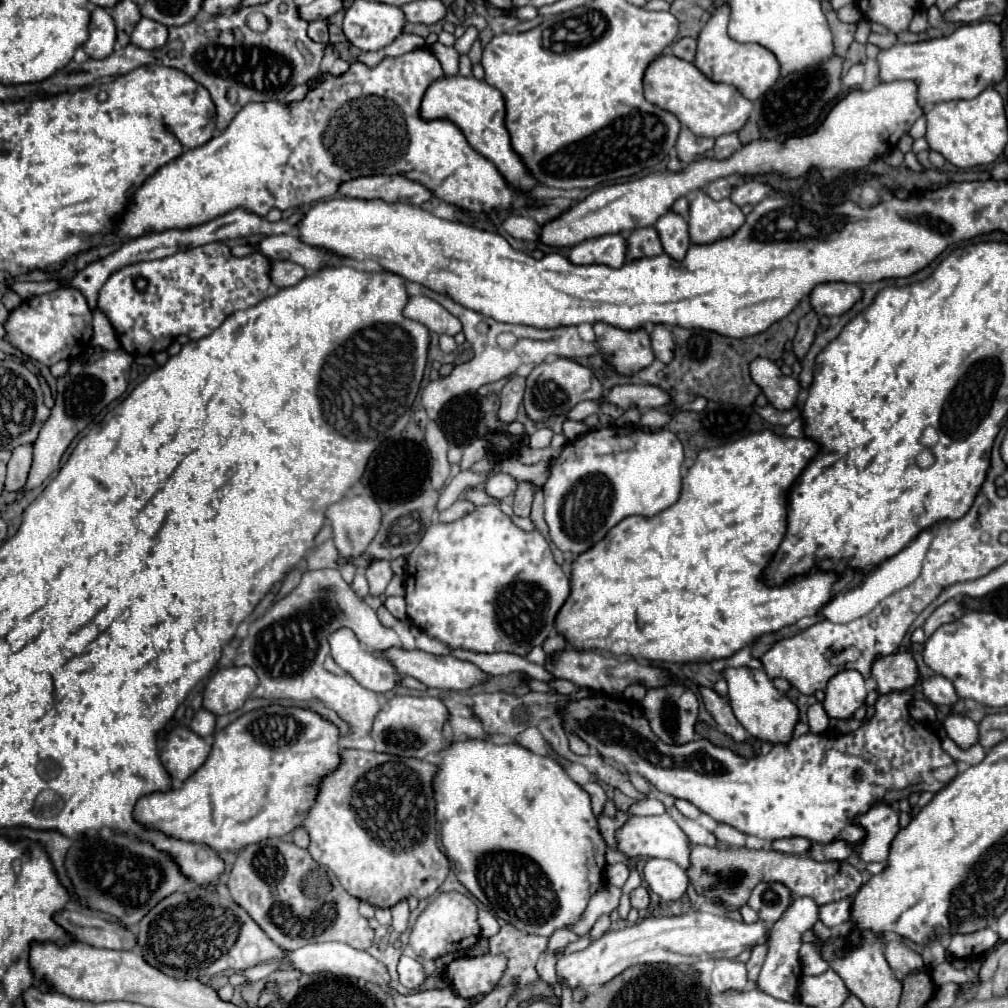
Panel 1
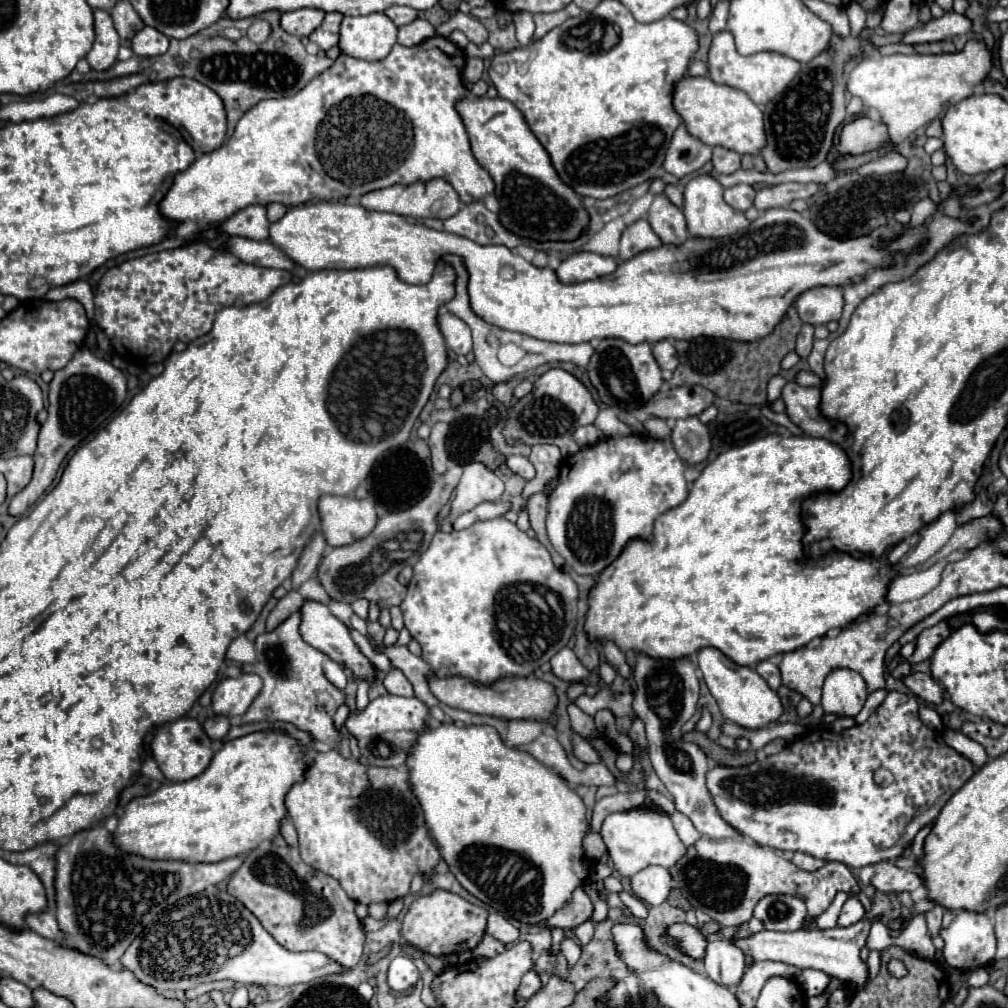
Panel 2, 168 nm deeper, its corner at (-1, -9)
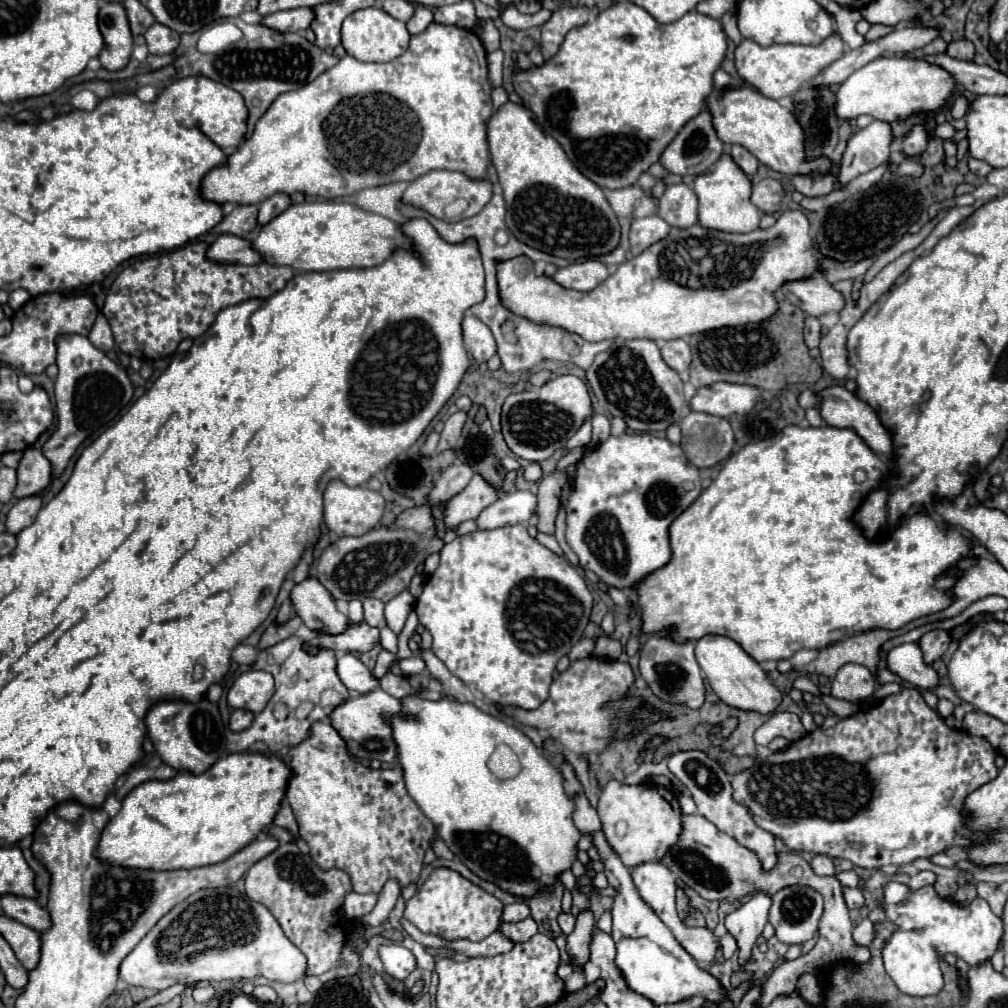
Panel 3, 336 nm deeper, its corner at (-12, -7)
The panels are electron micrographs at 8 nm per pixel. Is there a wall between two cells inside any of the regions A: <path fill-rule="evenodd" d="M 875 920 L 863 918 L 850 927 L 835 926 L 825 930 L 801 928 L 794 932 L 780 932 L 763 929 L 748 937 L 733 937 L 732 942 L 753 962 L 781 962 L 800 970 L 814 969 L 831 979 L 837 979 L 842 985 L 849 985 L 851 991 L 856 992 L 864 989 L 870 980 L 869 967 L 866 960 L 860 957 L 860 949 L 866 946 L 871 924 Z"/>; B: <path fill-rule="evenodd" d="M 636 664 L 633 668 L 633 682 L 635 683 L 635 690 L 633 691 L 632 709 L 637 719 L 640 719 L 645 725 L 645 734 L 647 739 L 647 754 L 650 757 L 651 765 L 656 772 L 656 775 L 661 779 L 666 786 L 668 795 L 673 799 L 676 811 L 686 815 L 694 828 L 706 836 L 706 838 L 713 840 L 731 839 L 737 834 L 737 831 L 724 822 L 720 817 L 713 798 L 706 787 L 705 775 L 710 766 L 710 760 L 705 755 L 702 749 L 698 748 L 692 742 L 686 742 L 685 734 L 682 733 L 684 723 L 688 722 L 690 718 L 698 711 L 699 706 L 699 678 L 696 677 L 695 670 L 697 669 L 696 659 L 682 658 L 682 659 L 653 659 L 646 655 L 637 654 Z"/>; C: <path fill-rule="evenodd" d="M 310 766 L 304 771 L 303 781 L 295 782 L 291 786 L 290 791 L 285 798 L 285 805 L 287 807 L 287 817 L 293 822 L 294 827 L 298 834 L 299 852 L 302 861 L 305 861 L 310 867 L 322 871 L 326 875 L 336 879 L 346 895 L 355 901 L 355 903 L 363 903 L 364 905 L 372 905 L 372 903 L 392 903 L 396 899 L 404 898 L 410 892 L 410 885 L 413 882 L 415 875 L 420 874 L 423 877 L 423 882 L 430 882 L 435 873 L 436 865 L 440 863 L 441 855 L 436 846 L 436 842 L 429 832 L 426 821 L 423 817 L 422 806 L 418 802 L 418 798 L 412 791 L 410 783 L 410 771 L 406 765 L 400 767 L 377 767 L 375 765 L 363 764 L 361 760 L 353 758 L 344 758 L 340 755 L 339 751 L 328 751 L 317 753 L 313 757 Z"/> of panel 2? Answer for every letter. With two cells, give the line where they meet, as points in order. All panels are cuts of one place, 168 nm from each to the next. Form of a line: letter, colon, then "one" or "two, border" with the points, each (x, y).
A: one
B: one
C: one

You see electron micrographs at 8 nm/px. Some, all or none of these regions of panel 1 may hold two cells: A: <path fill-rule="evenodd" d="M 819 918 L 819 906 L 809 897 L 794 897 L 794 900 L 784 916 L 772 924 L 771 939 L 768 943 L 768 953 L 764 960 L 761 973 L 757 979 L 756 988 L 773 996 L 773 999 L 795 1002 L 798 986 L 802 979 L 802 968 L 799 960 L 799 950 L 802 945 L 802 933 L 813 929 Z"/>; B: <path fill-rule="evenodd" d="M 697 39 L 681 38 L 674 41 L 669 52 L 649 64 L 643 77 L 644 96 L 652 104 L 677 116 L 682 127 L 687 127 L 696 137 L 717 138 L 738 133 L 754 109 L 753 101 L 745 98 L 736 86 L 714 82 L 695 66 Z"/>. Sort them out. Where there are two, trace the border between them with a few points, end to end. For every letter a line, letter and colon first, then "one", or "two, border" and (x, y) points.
A: one
B: two, border (669, 52), (681, 58), (693, 63)

